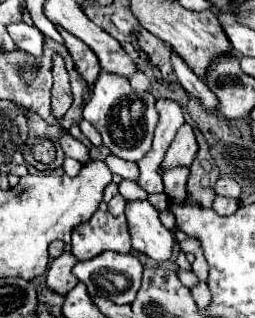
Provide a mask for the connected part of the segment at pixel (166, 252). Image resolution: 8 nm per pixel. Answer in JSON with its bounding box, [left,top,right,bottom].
[125,200,175,262]

